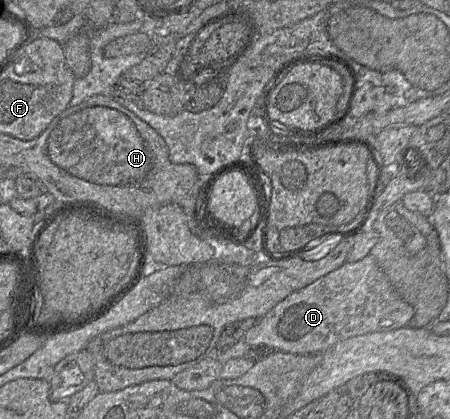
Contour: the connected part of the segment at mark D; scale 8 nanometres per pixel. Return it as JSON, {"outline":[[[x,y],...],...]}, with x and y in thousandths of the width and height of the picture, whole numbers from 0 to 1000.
{"outline":[[[820,606],[793,625],[769,623],[751,642],[640,704],[576,761],[542,797],[540,809],[556,826],[593,826],[609,838],[651,845],[716,842],[742,821],[784,802],[907,778],[918,752],[918,730],[898,718],[836,621]]]}

